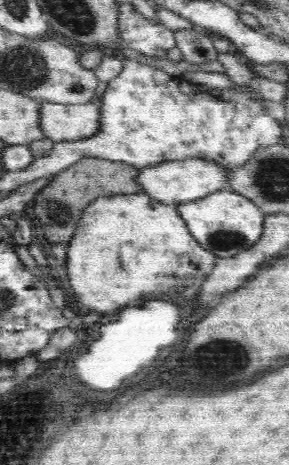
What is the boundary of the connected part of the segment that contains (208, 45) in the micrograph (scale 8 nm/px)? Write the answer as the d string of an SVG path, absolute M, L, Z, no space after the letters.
M194 25L194 29L176 29L173 34L175 45L182 52L184 61L202 65L218 59L218 52L212 46L213 37L204 33L200 26Z

